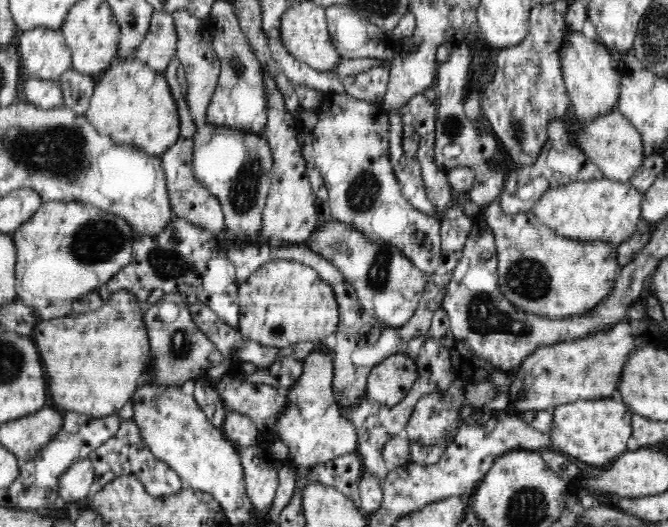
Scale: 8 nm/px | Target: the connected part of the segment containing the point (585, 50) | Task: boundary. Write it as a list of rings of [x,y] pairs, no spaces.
[[[569,29],[565,32],[559,48],[559,64],[578,122],[586,124],[587,121],[596,120],[598,116],[604,116],[617,108],[620,71],[610,50],[598,38],[592,40],[582,32]]]

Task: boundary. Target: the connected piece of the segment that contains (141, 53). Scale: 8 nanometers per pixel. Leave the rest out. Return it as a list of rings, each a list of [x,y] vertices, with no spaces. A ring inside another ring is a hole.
[[[153,11],[148,34],[134,52],[134,58],[142,61],[155,73],[164,73],[168,64],[177,58],[176,25],[172,14]]]

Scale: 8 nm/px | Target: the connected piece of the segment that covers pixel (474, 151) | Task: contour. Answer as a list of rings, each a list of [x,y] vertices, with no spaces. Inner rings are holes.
[[[458,44],[453,47],[448,60],[437,66],[436,80],[433,82],[439,106],[435,125],[434,163],[437,164],[439,172],[444,174],[458,166],[466,166],[474,170],[476,180],[469,192],[468,201],[483,208],[500,196],[506,177],[502,169],[493,162],[495,152],[498,151],[498,139],[484,122],[474,125],[466,115],[463,94],[470,74],[469,60],[470,51],[467,50],[466,45]]]

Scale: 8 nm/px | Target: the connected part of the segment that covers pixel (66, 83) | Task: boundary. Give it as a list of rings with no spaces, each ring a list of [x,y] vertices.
[[[74,68],[66,70],[59,80],[64,106],[78,115],[85,115],[90,106],[96,82],[97,77],[82,74]]]

